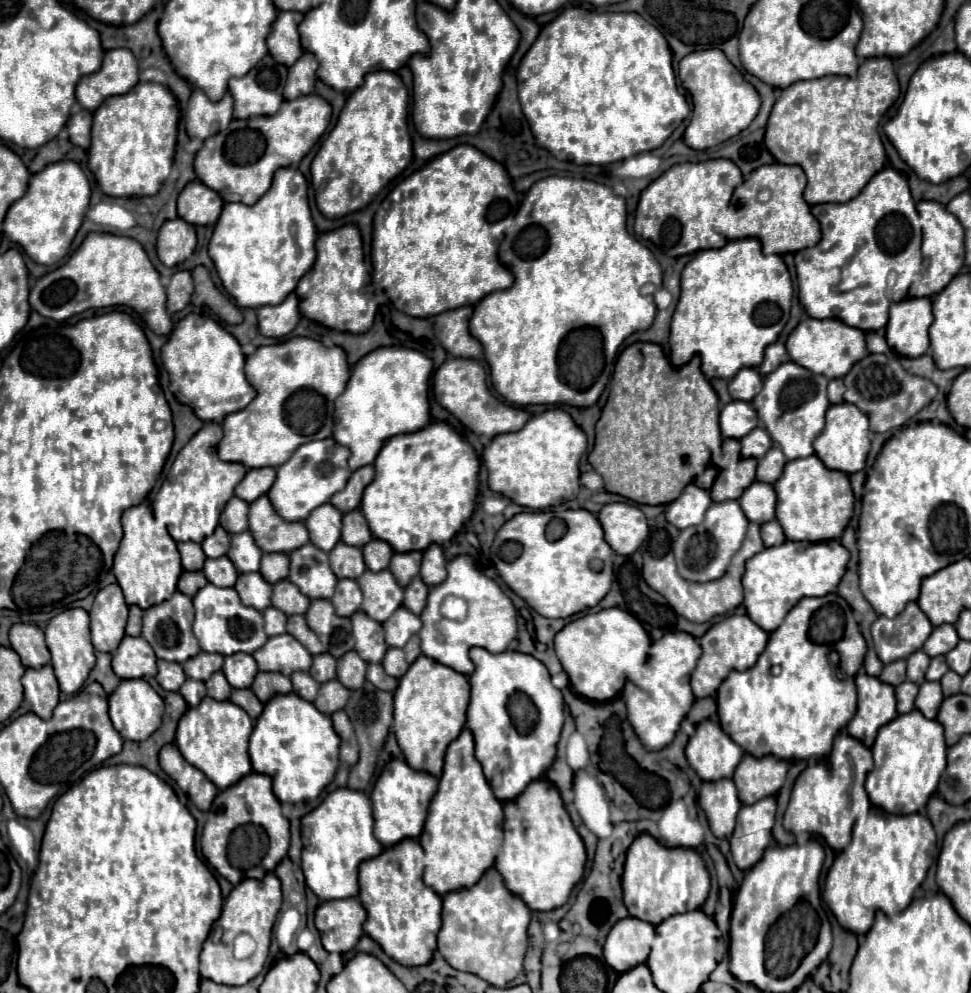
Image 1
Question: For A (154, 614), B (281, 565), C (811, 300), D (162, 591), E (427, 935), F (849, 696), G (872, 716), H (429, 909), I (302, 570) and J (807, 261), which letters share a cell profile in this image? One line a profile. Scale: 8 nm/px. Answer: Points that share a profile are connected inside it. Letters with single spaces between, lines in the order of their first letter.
A
B
C J
D
E H
F
G
I

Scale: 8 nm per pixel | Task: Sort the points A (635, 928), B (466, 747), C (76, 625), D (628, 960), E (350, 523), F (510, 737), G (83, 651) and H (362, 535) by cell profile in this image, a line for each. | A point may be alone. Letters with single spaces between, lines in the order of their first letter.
A D
B
C G
E H
F

